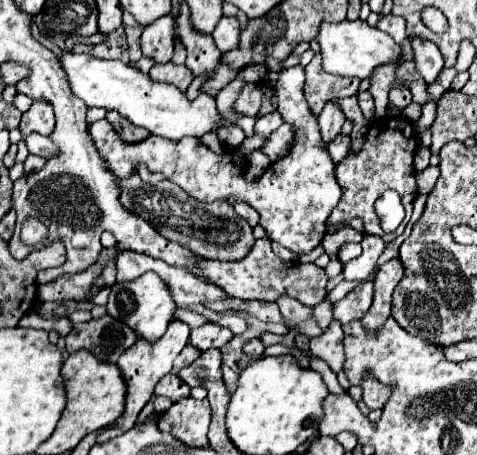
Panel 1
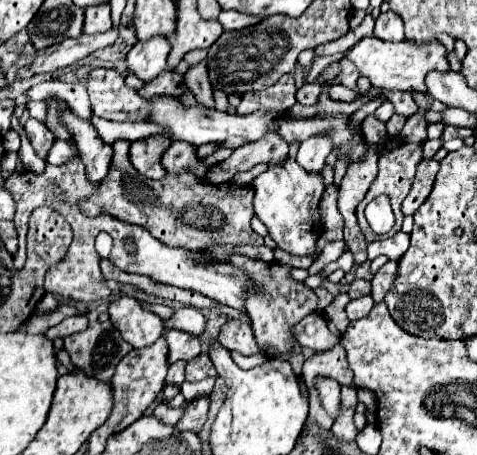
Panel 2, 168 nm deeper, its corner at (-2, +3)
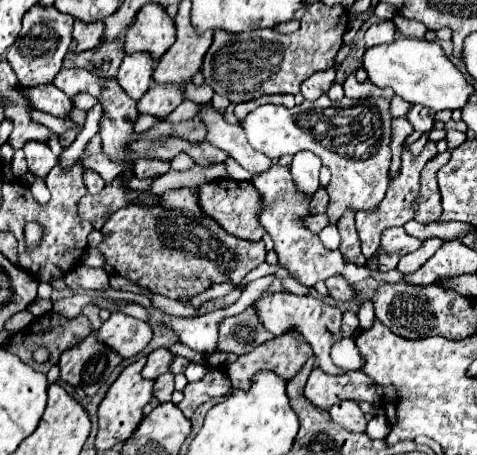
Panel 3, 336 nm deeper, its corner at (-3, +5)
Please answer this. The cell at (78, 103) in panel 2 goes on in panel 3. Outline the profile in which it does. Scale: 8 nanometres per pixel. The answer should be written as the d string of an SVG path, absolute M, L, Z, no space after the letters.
M80 91L80 93L76 93L76 95L72 97L72 103L74 103L74 107L88 111L88 109L90 109L90 107L96 103L96 99L94 99L90 93L84 93L84 91Z

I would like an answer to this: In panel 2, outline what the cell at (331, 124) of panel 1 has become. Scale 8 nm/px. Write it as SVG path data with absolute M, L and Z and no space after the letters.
M315 137L299 145L295 159L307 173L321 173L325 167L325 157L329 153L331 153L331 141L323 137Z

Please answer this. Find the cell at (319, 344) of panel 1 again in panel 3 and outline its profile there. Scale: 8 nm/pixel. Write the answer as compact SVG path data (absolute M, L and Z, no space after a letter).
M314 369L304 389L306 397L322 409L330 409L340 399L352 399L356 403L376 403L382 399L382 389L362 371L346 371L342 375L328 375L322 369Z

